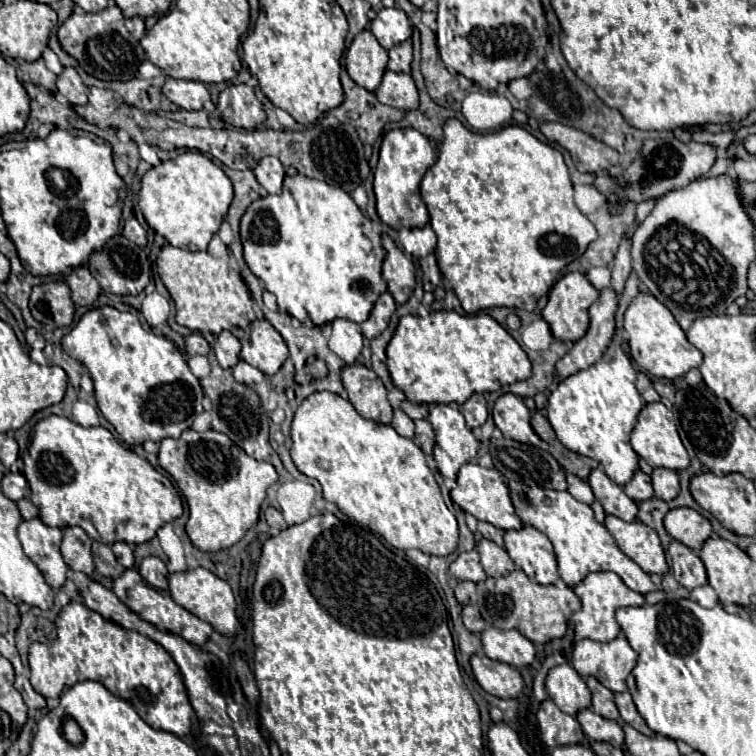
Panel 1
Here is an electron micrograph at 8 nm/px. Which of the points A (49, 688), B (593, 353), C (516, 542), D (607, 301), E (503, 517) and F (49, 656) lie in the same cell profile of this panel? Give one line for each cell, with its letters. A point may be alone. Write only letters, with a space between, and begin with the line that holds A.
A F
B D
C
E

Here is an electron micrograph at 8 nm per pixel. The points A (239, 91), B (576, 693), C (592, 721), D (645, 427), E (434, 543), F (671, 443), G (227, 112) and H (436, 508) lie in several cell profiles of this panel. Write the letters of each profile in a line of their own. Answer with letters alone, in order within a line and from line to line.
A G
B
C
D F
E H

